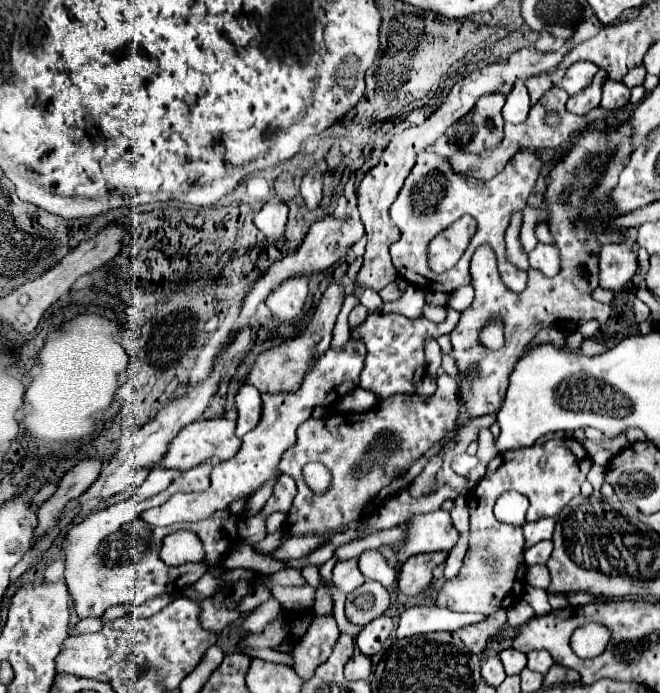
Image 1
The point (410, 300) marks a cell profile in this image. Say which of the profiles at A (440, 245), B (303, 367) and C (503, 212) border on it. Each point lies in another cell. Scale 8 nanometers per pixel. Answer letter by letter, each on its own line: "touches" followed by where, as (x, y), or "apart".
A: apart
B: apart
C: touches (418, 286)

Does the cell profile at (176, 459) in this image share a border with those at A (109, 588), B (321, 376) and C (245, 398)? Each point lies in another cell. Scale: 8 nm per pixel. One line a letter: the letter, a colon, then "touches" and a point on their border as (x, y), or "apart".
A: touches (198, 464)
B: touches (233, 455)
C: touches (235, 431)

